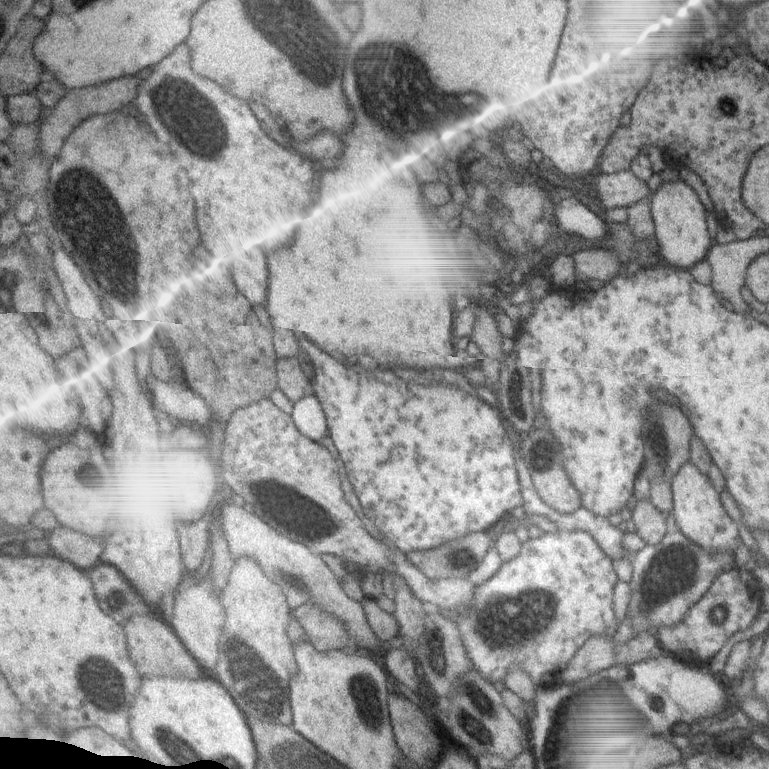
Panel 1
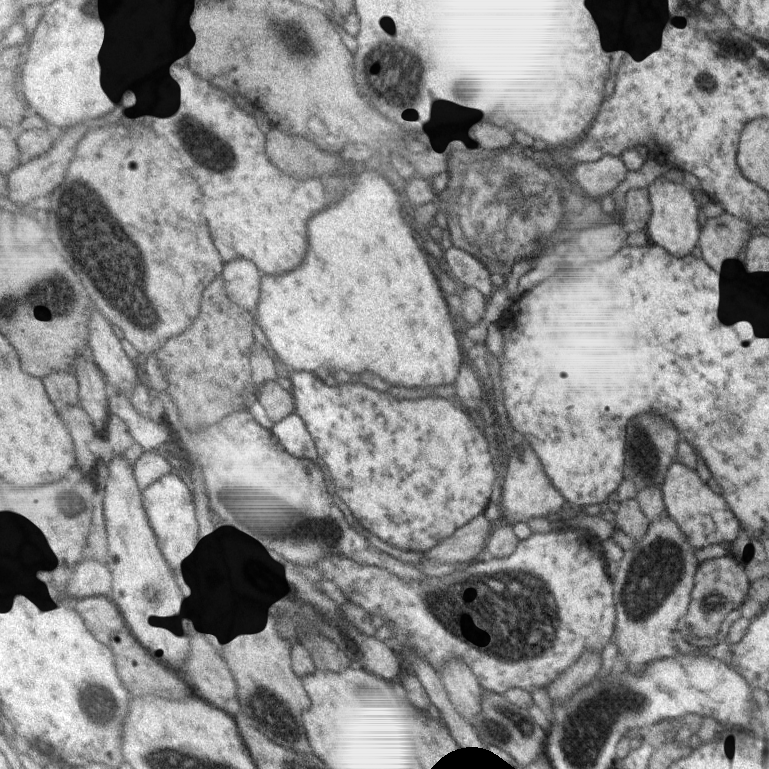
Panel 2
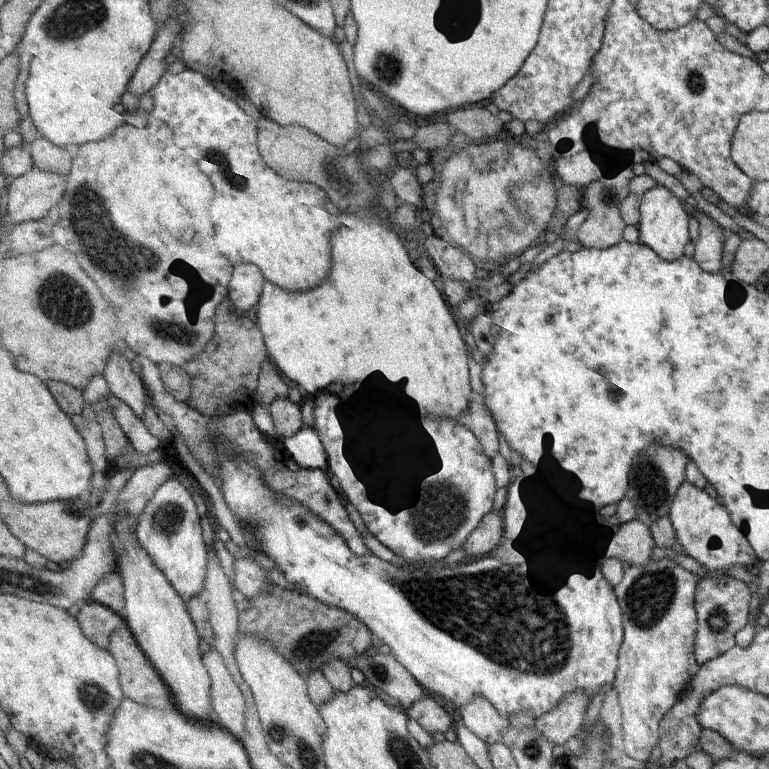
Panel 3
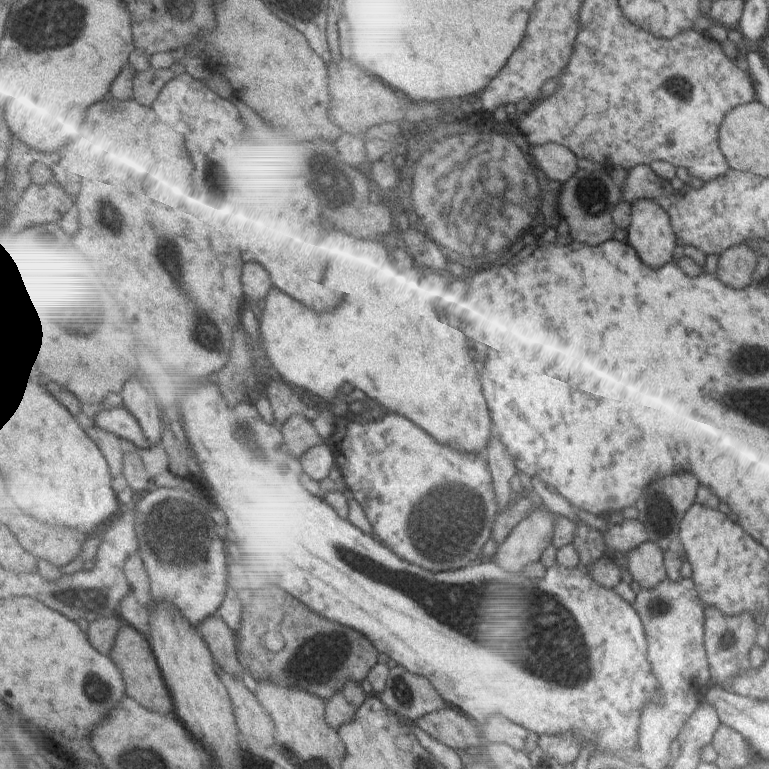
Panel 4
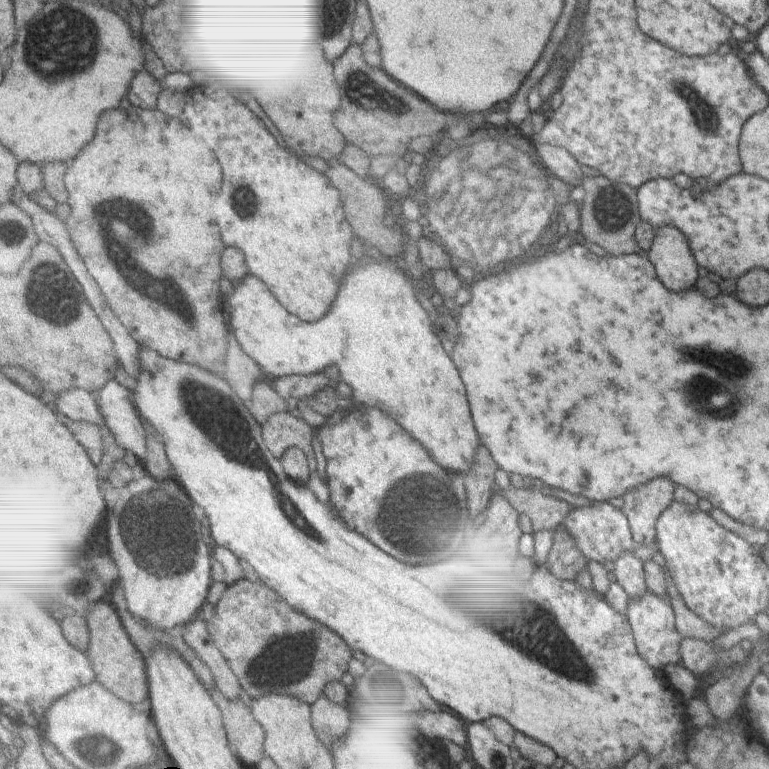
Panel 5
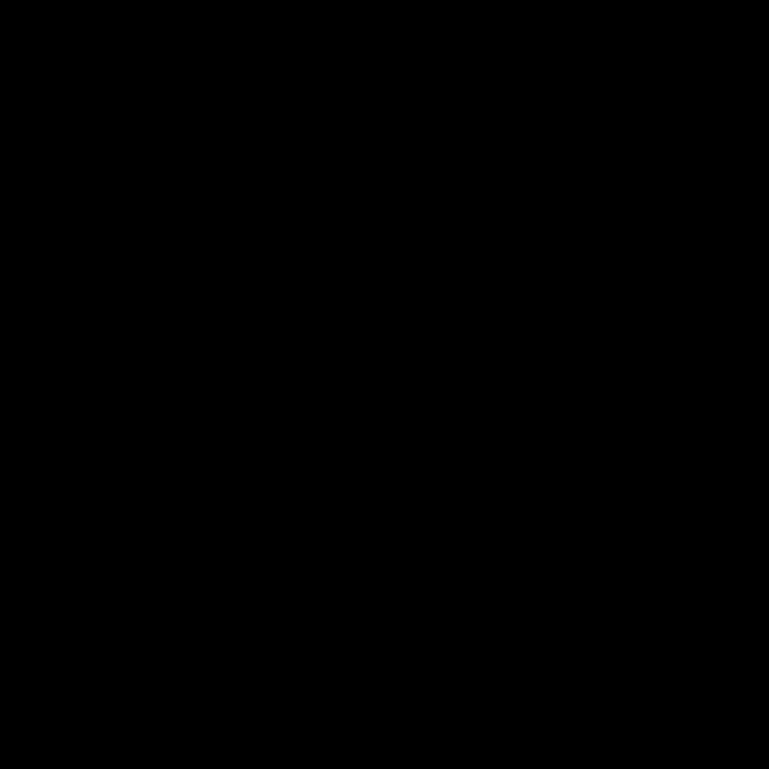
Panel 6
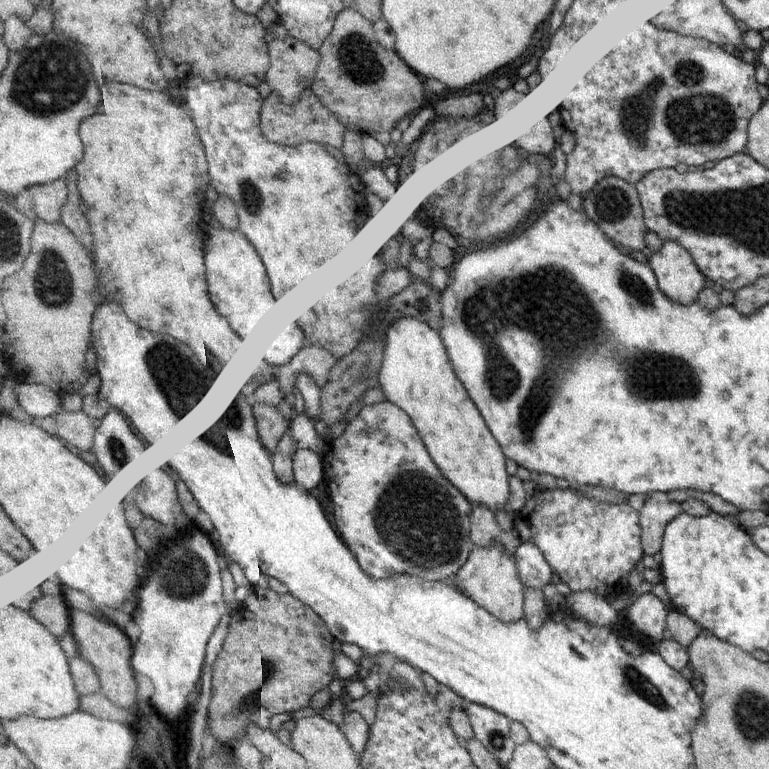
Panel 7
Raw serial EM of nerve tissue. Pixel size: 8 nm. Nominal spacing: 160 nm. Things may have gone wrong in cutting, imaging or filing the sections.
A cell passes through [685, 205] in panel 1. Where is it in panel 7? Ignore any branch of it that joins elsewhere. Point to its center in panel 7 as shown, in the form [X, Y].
[678, 277]

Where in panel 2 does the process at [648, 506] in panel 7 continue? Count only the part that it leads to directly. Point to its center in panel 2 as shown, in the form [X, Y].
[651, 442]

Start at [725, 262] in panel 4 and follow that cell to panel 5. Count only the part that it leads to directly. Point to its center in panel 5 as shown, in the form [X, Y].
[756, 288]

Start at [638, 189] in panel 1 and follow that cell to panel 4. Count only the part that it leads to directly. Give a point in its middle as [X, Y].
[560, 164]

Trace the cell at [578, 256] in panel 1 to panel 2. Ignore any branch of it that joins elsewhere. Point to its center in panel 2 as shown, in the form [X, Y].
[599, 243]

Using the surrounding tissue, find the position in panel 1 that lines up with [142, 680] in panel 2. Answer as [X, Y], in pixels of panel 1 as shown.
[138, 654]

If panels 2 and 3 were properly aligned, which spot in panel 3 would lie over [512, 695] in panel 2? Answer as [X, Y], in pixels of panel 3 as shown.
[520, 700]

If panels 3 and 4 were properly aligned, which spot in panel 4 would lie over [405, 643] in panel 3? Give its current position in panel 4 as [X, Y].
[417, 647]

